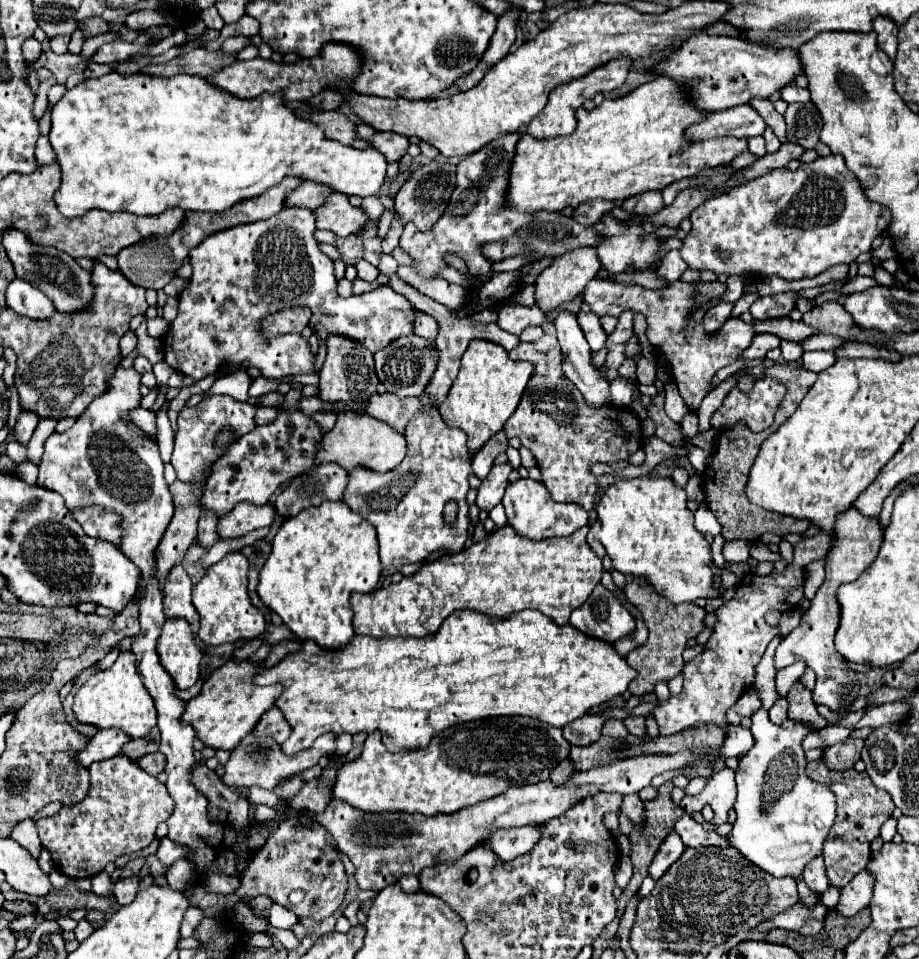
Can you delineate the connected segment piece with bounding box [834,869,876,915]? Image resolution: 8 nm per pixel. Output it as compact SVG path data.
M868 869L856 873L852 881L846 887L842 887L840 901L834 909L840 915L856 915L860 909L864 909L870 903L874 883L876 879L872 879L872 873Z

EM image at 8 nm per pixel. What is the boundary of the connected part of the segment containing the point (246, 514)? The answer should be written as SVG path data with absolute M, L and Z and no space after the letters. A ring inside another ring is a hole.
M238 503L228 515L218 521L218 535L222 539L242 537L254 529L270 527L276 515L274 509L276 507L272 503L264 503L264 507L256 507L252 503Z

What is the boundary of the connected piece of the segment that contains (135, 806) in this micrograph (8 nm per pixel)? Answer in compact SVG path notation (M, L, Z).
M116 755L112 759L92 763L88 771L90 771L90 791L80 803L62 807L58 815L36 821L40 841L50 851L54 867L72 879L92 877L100 873L106 867L106 863L116 861L116 857L130 855L148 847L156 837L158 823L166 821L174 809L174 801L170 799L164 783L160 783L154 775L148 775L134 759L126 755Z

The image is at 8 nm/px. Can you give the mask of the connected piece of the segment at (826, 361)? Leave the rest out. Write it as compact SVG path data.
M812 351L812 353L804 353L802 355L802 367L810 369L814 373L824 371L834 361L836 361L836 357L834 357L832 351Z

